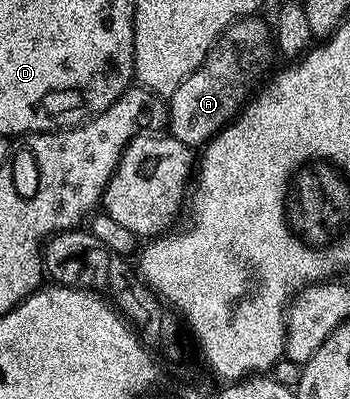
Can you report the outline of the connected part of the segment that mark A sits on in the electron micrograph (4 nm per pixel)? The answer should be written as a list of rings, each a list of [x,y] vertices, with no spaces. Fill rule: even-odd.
[[[251,16],[233,22],[214,41],[200,68],[176,88],[168,100],[168,133],[171,138],[191,148],[202,148],[238,117],[256,87],[267,77],[270,61],[276,58],[271,27],[267,23],[265,26],[260,19]]]

